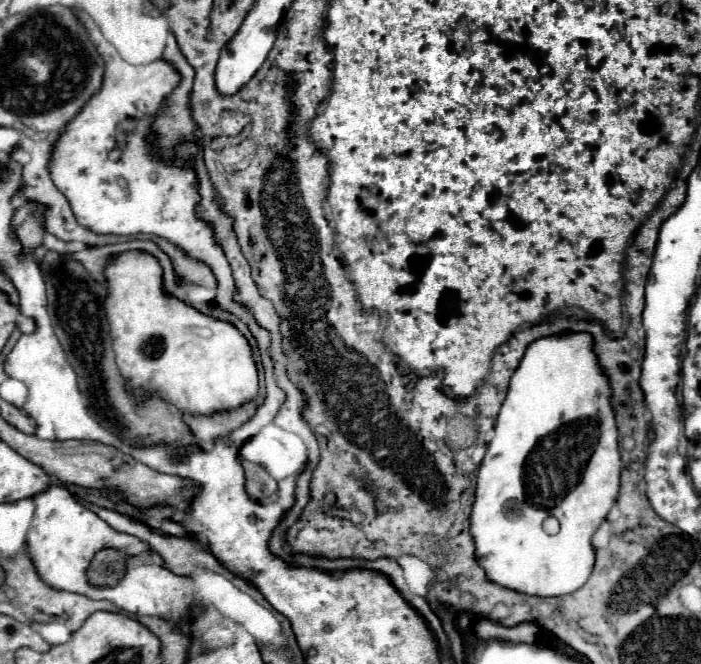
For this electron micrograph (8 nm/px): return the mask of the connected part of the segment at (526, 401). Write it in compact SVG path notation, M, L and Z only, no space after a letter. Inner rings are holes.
M563 332L563 334L553 334L553 336L543 336L537 338L529 348L525 350L525 356L511 376L509 392L507 398L501 406L497 424L495 424L495 434L489 442L487 454L479 466L477 472L477 490L475 490L475 504L473 504L473 516L471 516L471 536L475 540L477 548L477 560L481 568L485 568L489 580L513 588L517 592L525 592L531 596L565 596L575 590L579 590L587 578L593 572L595 564L595 548L591 544L593 534L597 532L599 524L607 518L609 510L613 508L617 494L619 494L619 476L621 476L621 454L619 454L619 440L617 440L617 422L615 422L615 408L613 408L613 388L609 382L607 372L599 364L599 358L595 354L595 342L589 332ZM547 516L555 516L561 524L559 534L551 536L543 530L543 520Z

